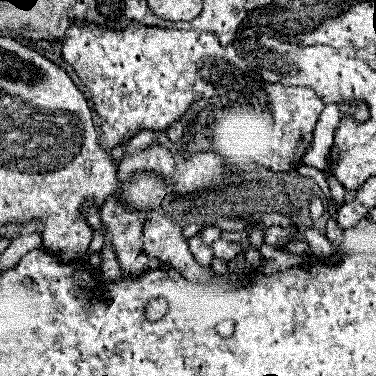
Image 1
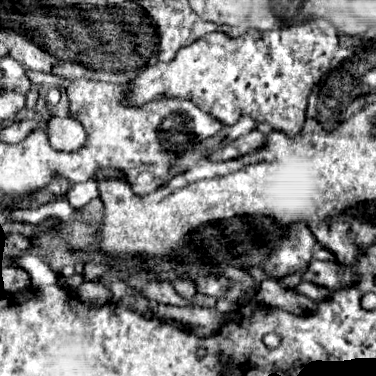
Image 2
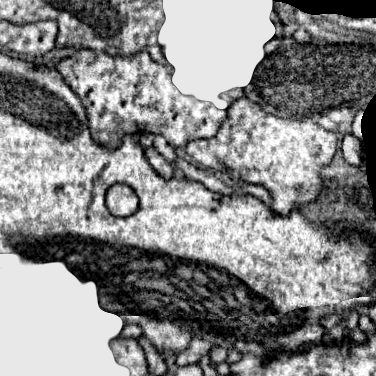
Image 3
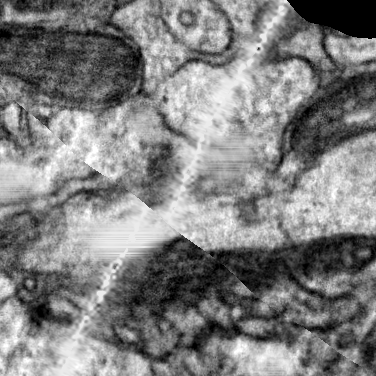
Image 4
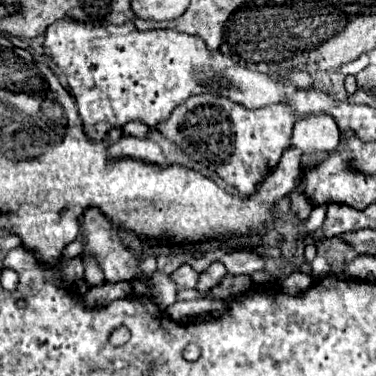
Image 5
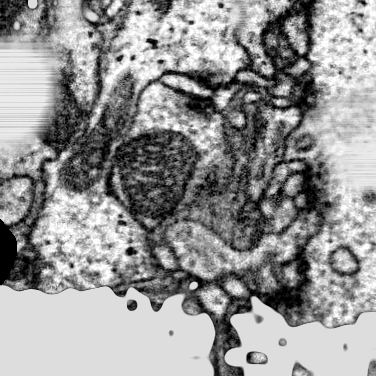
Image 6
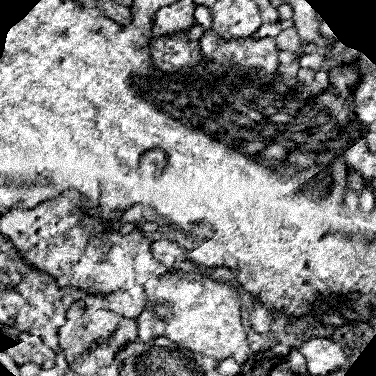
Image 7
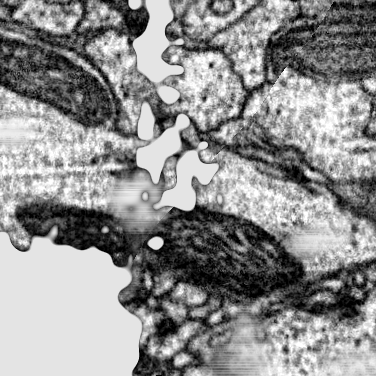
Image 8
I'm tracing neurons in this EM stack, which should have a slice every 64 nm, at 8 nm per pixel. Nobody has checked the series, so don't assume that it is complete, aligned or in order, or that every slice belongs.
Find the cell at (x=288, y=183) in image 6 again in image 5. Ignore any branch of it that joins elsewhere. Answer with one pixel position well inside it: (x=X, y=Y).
(x=186, y=276)

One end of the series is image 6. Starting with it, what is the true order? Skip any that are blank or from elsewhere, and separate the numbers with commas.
6, 1, 5, 2, 4, 8, 3, 7

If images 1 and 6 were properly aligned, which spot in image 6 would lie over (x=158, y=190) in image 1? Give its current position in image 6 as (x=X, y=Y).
(x=202, y=233)

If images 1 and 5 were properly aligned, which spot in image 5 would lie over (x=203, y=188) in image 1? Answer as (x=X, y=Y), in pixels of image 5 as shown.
(x=170, y=214)

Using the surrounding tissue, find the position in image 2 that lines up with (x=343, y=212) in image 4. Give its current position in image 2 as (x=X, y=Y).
(x=366, y=174)

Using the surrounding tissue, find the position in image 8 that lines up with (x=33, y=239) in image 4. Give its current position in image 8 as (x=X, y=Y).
(x=357, y=230)

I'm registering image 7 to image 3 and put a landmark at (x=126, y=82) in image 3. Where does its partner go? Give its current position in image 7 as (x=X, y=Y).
(x=65, y=253)

